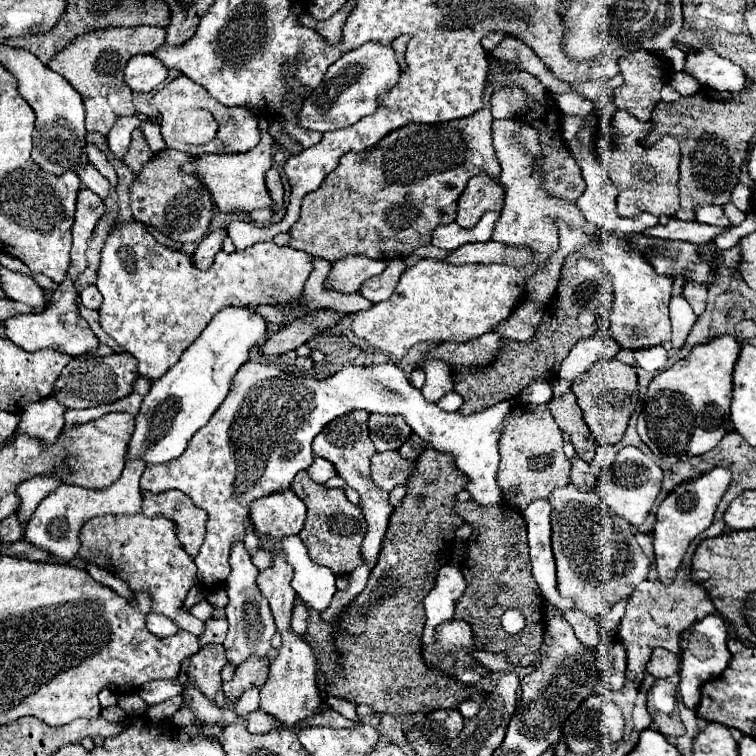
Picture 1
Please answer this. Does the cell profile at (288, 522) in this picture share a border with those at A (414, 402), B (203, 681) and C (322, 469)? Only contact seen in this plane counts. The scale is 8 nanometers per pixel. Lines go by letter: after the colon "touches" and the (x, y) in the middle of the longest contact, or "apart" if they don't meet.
A: touches (251, 518)
B: apart
C: apart

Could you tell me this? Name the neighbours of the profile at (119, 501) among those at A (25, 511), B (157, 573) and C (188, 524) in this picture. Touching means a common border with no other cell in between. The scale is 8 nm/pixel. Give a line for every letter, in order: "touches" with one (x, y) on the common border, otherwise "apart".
A: touches (41, 500)
B: touches (99, 516)
C: touches (140, 501)

